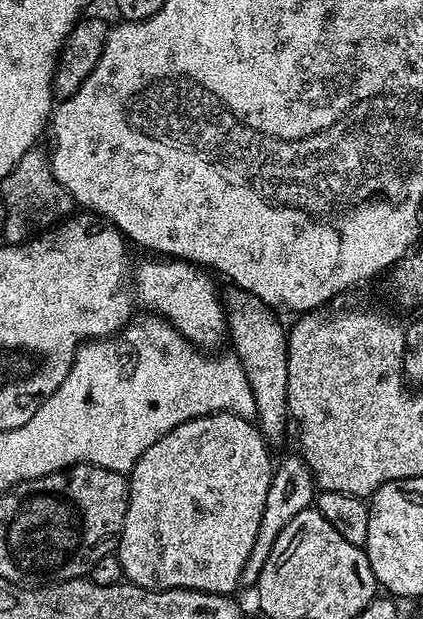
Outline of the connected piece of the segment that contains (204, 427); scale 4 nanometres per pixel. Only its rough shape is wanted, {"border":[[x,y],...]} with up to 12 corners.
{"border":[[196,416],[128,473],[141,588],[236,593],[275,469],[252,419]]}

